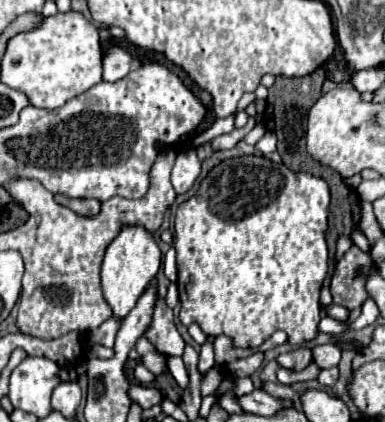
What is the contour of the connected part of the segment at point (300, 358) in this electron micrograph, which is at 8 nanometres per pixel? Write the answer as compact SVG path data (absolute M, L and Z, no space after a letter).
M296 348L296 350L290 350L290 352L284 352L276 358L276 362L284 368L292 368L292 370L302 370L310 364L312 360L312 354L310 354L310 348Z

